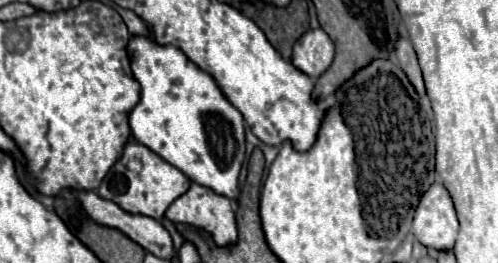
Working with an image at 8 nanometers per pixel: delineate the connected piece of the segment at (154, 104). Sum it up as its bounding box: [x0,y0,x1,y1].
[129,37,245,201]

